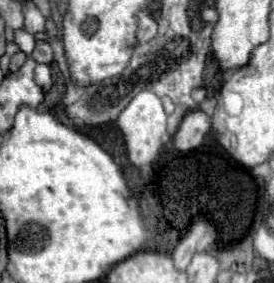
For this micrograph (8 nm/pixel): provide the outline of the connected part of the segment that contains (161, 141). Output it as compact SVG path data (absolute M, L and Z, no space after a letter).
M147 89L139 92L117 118L117 126L125 136L129 162L137 168L145 164L154 165L163 147L172 139L178 125L190 110L189 106L175 104L169 96L157 96L157 92L149 92Z

